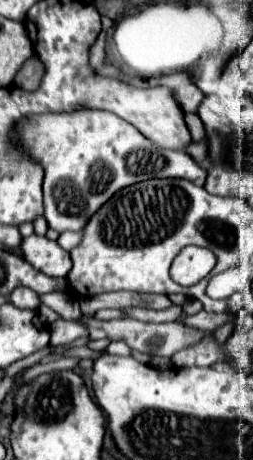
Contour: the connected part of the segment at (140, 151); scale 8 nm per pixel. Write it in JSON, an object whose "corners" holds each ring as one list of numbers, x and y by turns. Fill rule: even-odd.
{"corners":[[78,109,66,115,30,115,30,119,22,121,22,127,18,127,18,133,22,137,22,143,30,147,30,155,38,159,44,167,44,217,50,225,50,229,64,233,64,231,76,231,82,233,82,229,88,225,90,217,120,189,148,181,154,177,180,177,196,181,204,177,204,169,186,153,186,151,172,151,162,149,154,145,150,139,146,139,134,125,126,123,124,119,118,119,114,113,108,111,96,111,96,109]]}

